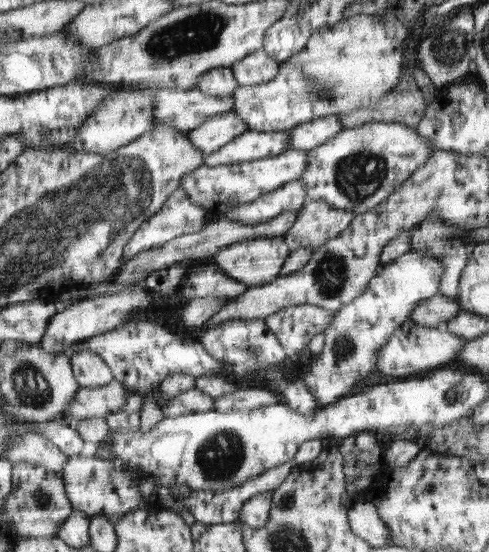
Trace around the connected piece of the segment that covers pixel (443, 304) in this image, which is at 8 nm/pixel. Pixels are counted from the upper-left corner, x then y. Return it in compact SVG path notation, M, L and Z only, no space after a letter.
M437 293L431 298L419 301L417 307L411 311L410 319L424 327L443 328L447 321L461 310L464 309L457 299Z

